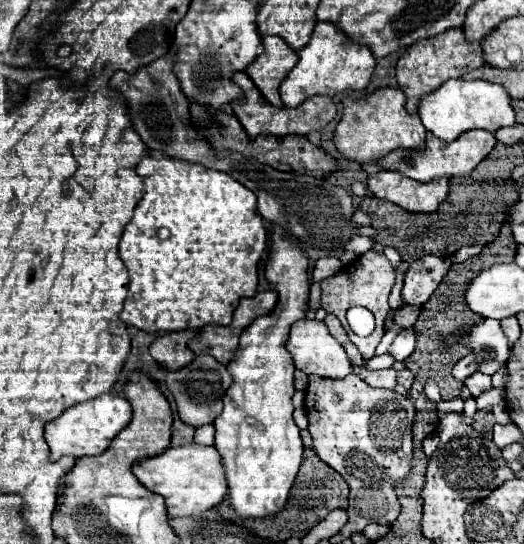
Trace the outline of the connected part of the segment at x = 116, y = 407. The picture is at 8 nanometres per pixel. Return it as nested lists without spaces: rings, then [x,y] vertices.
[[[106,392],[84,404],[76,404],[56,420],[44,424],[44,436],[50,446],[50,458],[60,460],[62,456],[72,456],[72,458],[98,456],[110,446],[112,438],[130,422],[130,418],[132,418],[130,402],[116,392]]]

